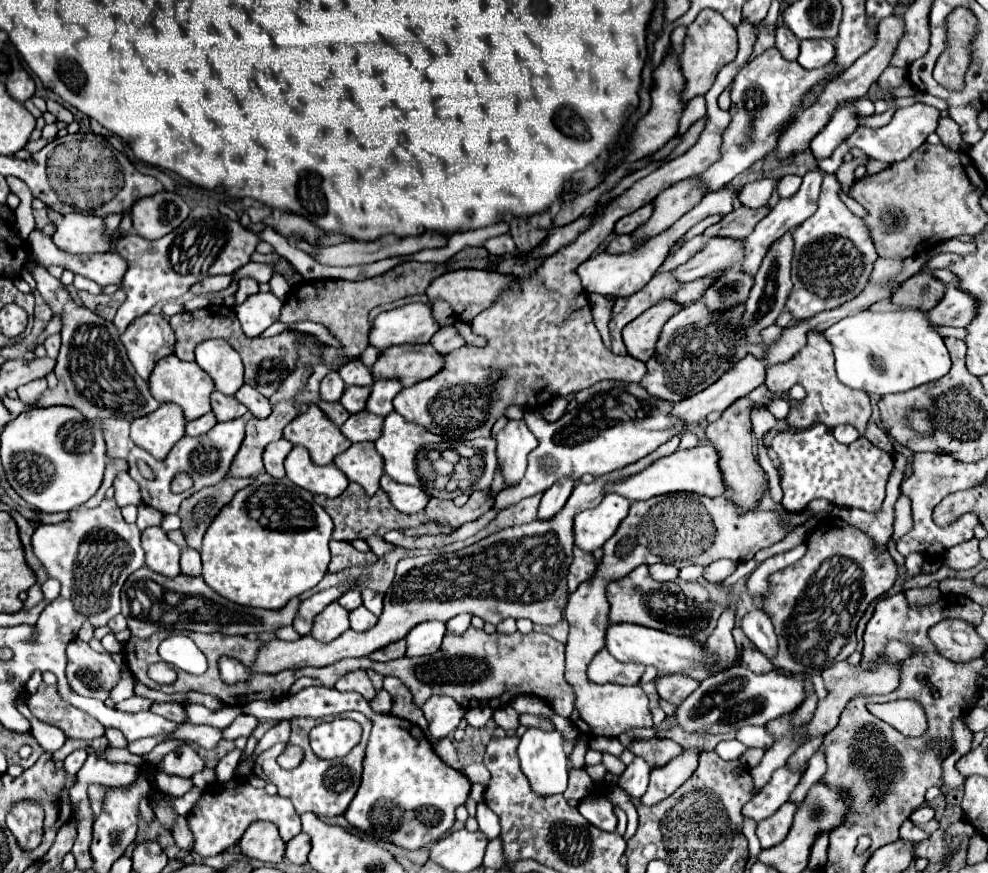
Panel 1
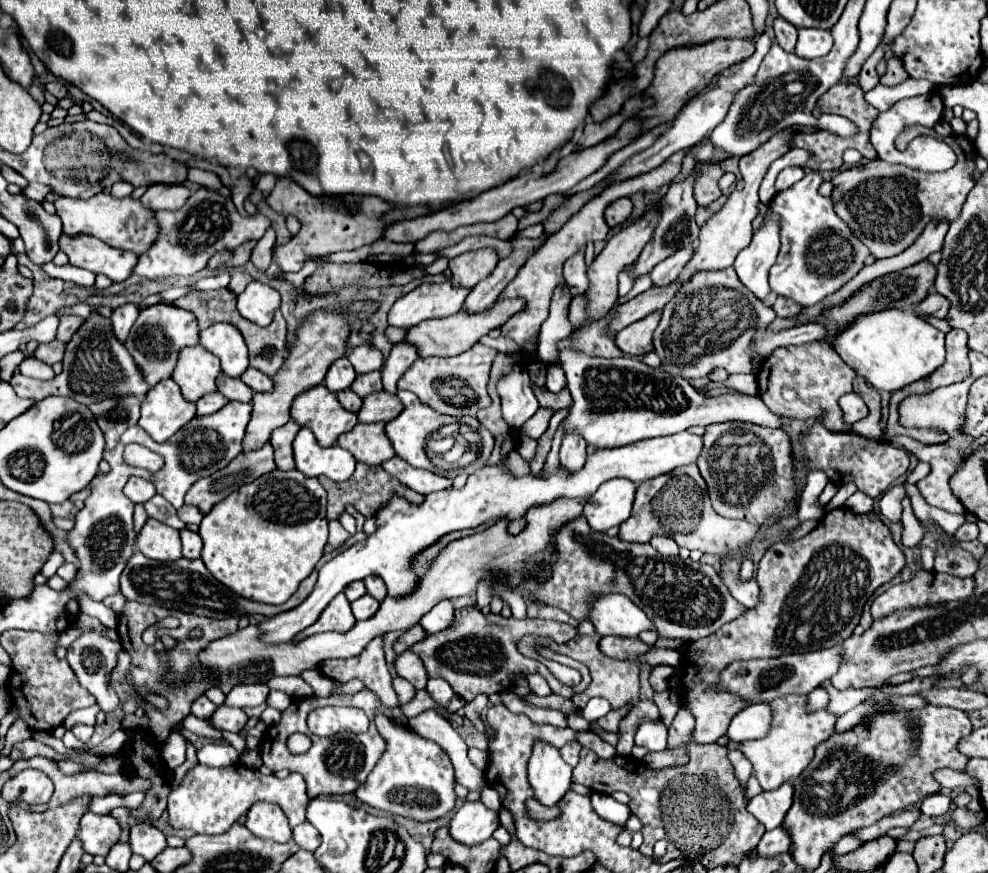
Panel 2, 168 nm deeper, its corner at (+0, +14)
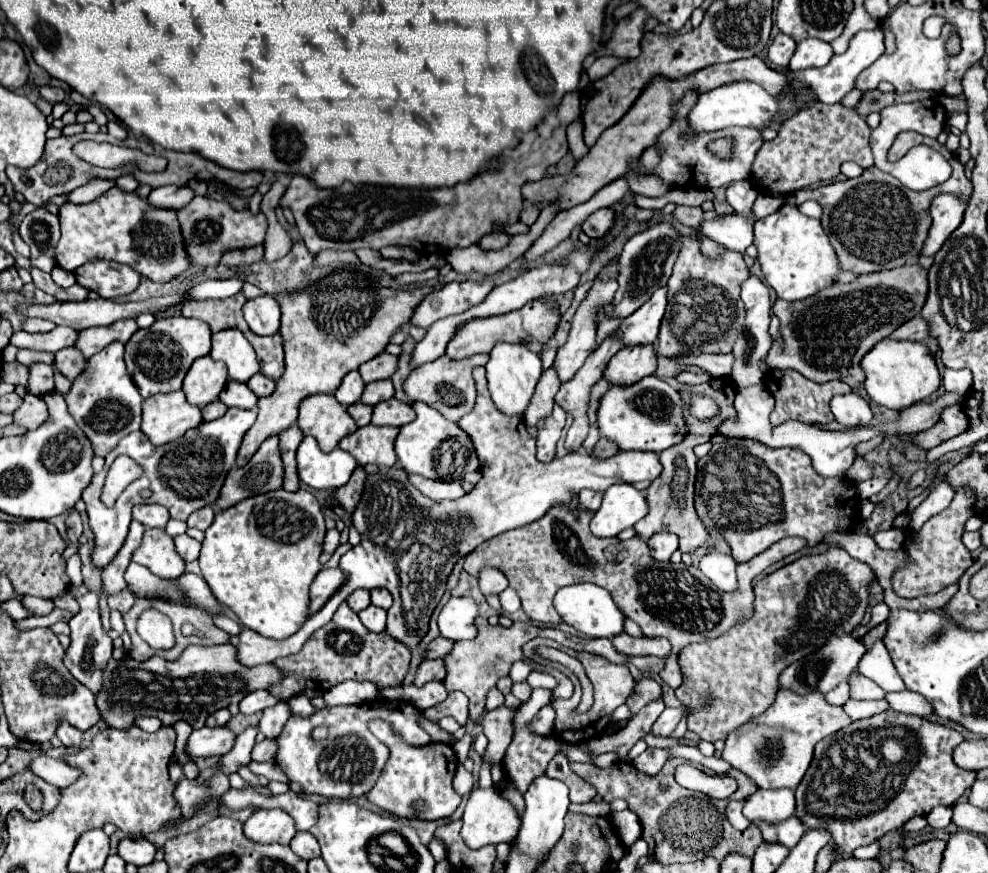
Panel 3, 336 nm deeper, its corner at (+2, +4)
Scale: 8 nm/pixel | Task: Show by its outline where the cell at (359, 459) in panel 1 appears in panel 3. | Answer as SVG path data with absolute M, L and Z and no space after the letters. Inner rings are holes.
M362 426L354 434L340 440L340 448L356 458L360 466L376 464L380 468L392 468L396 464L394 440L398 428L394 426Z

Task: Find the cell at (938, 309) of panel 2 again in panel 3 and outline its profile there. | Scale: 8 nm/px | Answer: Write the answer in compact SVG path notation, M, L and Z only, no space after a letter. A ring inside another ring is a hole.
M914 316L912 320L908 320L900 328L896 328L896 332L892 332L892 338L924 342L930 338L930 324L922 316Z

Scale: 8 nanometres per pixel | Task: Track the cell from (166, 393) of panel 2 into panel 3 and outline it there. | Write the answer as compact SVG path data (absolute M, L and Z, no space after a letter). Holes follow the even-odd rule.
M182 390L156 394L142 402L142 432L154 446L174 442L186 430L196 428L200 422L200 408L190 406Z

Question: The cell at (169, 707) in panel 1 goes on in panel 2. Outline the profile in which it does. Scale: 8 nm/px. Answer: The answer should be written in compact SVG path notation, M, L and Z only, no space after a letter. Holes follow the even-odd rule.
M200 696L192 702L192 714L198 716L198 718L210 718L212 712L216 710L218 706L214 702L210 702L206 696Z

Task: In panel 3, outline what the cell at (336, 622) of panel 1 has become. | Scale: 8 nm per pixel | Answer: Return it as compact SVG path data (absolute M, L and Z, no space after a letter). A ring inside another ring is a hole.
M342 602L332 616L332 620L316 630L304 644L304 648L298 654L274 660L274 664L284 672L284 680L270 688L274 696L280 700L288 700L290 696L298 694L304 688L312 688L318 692L326 692L328 688L344 682L344 680L358 680L358 682L374 682L378 690L400 686L404 680L404 674L408 670L410 662L410 650L400 642L388 636L386 632L374 634L360 624L358 614L348 608L346 602Z

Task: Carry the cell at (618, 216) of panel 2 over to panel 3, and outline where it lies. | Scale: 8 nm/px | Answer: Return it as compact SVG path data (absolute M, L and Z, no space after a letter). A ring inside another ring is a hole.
M604 208L604 210L598 210L594 212L584 224L582 224L582 230L594 238L594 240L600 240L604 238L606 234L610 234L612 226L614 226L614 220L616 220L616 212L610 210L610 208Z

